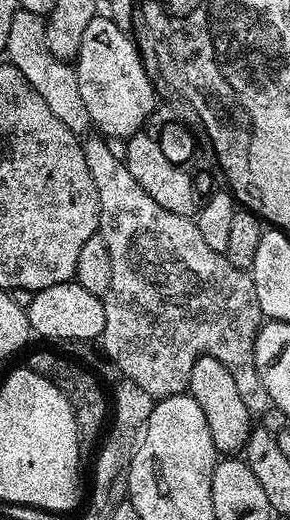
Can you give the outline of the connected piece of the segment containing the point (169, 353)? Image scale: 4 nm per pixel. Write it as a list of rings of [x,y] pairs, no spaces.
[[[91,133],[82,144],[85,165],[89,165],[89,177],[93,177],[99,198],[97,234],[105,241],[105,249],[109,249],[111,276],[107,294],[102,296],[105,329],[101,344],[104,353],[115,362],[123,379],[141,385],[155,401],[184,394],[195,362],[202,355],[217,357],[217,361],[233,373],[233,381],[237,381],[237,390],[245,400],[245,409],[249,409],[253,417],[260,417],[272,405],[269,392],[261,385],[261,377],[257,377],[253,357],[255,338],[265,320],[261,305],[257,305],[257,289],[253,289],[250,274],[234,267],[224,252],[209,249],[194,218],[161,209],[161,205],[137,185],[126,163],[113,154],[110,144],[102,136]]]

